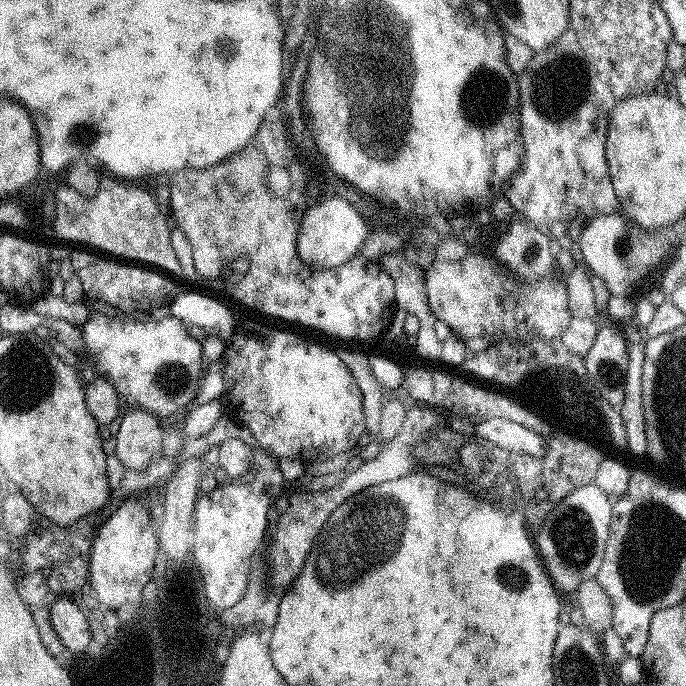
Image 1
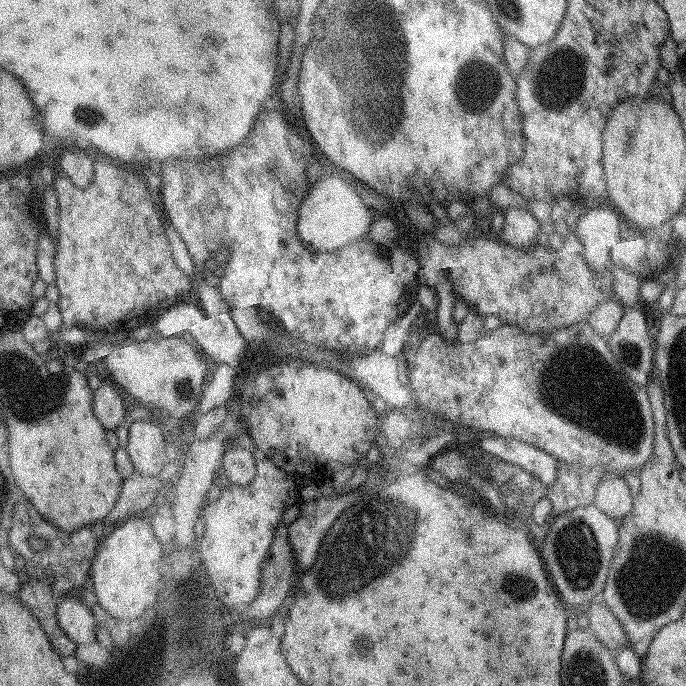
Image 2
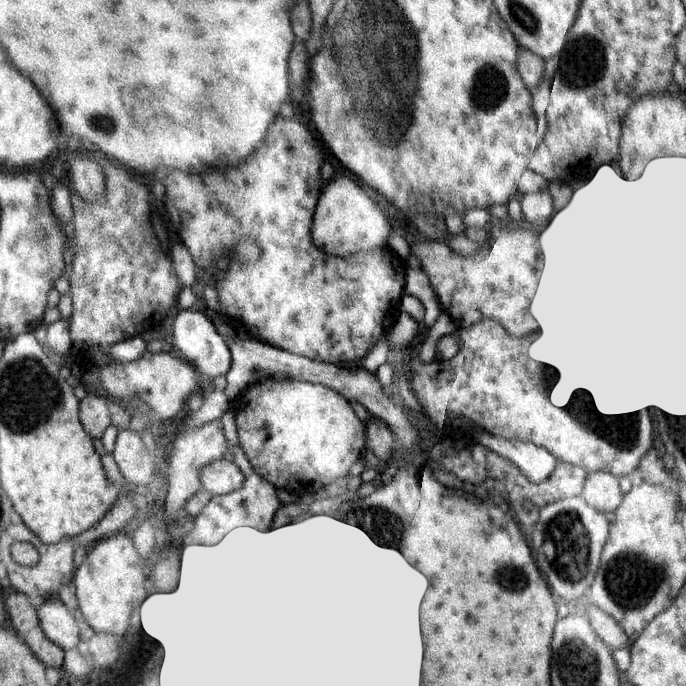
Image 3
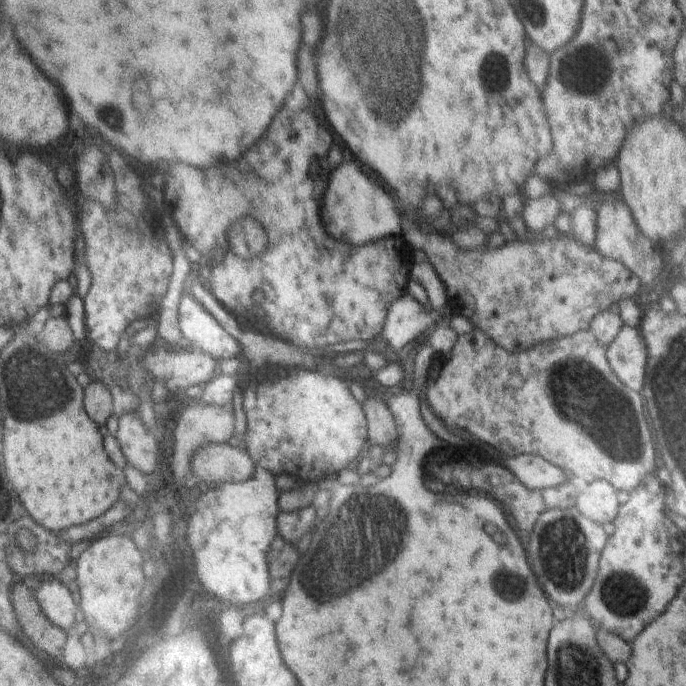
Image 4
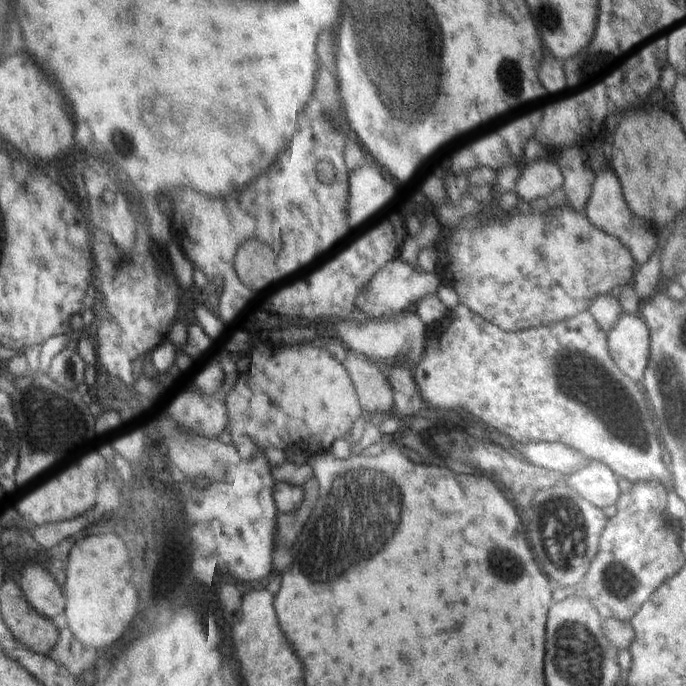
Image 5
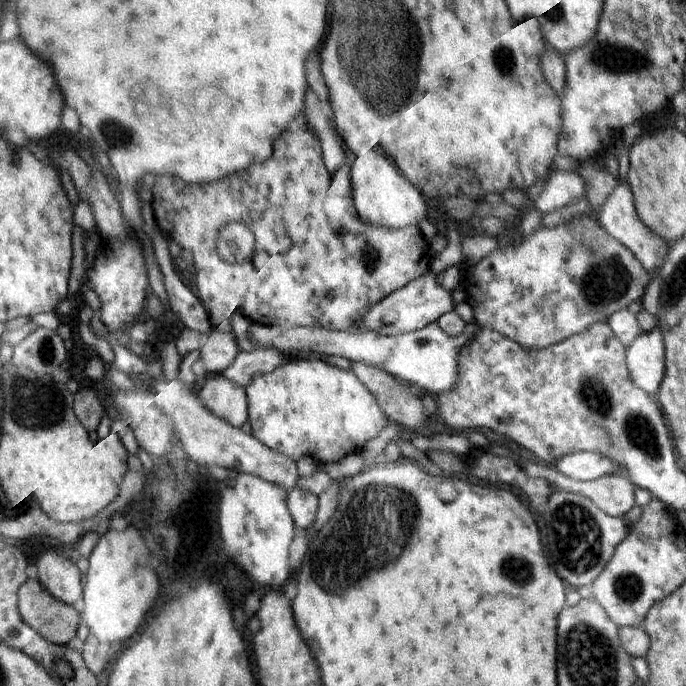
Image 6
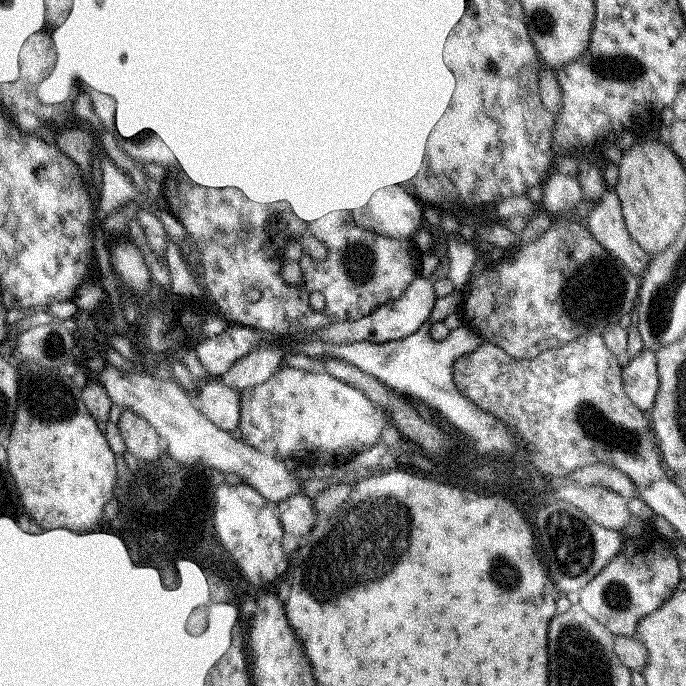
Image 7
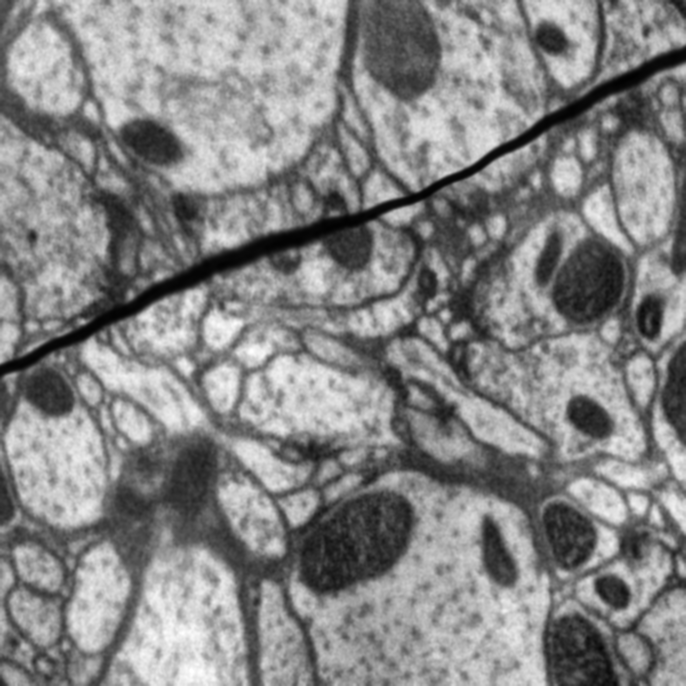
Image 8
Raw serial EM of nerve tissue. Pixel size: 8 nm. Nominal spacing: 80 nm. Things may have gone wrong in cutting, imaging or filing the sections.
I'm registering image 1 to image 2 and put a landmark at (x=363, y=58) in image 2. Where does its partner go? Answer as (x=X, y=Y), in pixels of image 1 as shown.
(x=372, y=63)

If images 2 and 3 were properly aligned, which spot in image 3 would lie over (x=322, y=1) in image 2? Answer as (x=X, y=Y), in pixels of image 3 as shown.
(x=331, y=8)

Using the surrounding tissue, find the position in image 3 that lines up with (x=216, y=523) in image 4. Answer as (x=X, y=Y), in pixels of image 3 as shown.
(x=213, y=533)

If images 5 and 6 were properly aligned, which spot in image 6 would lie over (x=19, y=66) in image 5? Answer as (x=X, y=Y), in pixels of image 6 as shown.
(x=7, y=59)

